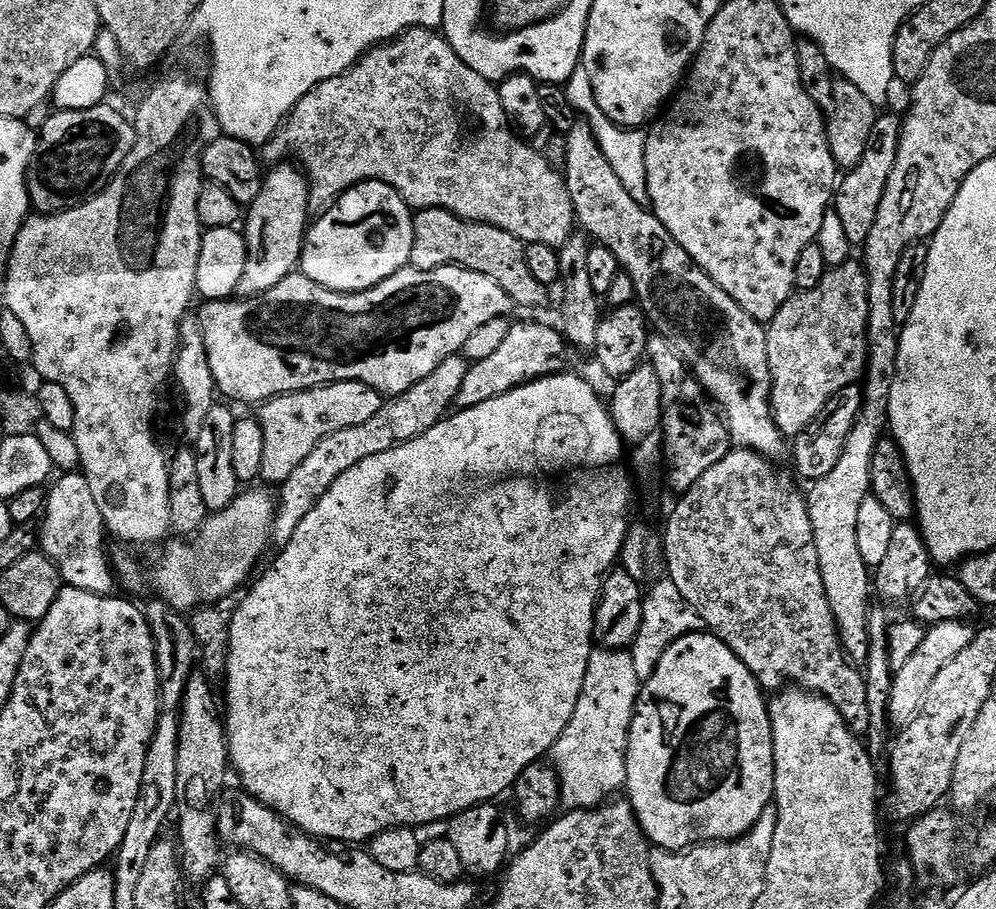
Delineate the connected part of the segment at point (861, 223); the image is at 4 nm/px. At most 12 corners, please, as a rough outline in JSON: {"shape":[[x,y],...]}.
{"shape":[[877,115],[834,211],[852,246],[874,230],[898,158],[902,120]]}

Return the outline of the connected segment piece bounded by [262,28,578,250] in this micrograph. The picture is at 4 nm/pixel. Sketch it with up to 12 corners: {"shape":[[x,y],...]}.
{"shape":[[412,28],[263,145],[558,250],[576,207],[497,85]]}

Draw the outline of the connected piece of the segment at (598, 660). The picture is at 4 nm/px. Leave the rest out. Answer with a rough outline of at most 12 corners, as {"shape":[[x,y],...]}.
{"shape":[[597,647],[550,753],[568,810],[626,785],[642,681]]}

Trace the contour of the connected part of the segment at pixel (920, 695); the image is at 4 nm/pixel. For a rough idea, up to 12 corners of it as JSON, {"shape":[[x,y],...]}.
{"shape":[[943,620],[892,673],[888,723],[903,730],[922,714],[930,685],[977,629]]}

